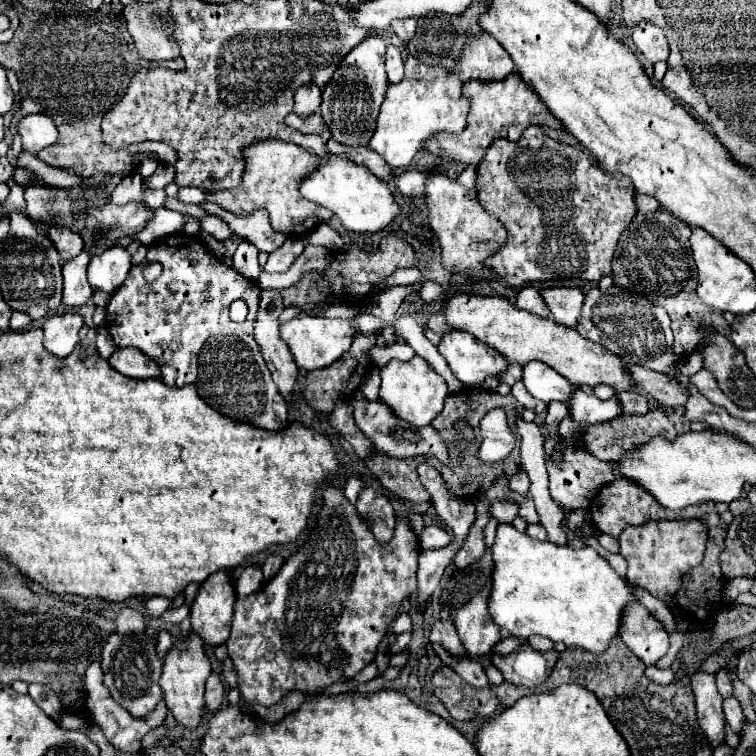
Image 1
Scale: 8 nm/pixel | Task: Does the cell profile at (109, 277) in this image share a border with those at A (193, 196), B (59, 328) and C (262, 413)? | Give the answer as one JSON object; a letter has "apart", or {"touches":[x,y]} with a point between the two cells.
{"A":"apart","B":"apart","C":{"touches":[124,280]}}

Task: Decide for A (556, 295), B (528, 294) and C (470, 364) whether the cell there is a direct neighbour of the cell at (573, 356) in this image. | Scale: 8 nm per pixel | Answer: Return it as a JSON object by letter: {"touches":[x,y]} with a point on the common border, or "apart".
{"A":{"touches":[561,324]},"B":{"touches":[529,312]},"C":{"touches":[483,342]}}

